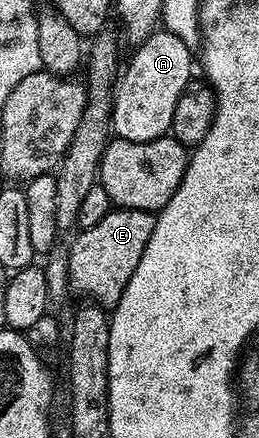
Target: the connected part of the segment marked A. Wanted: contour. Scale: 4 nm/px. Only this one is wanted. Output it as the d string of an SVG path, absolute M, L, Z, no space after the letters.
M155 29L145 35L134 50L130 63L125 63L114 87L114 111L112 130L117 137L137 142L151 142L170 134L172 112L176 110L176 100L180 100L186 87L191 85L190 50L191 43L180 40L170 30Z

